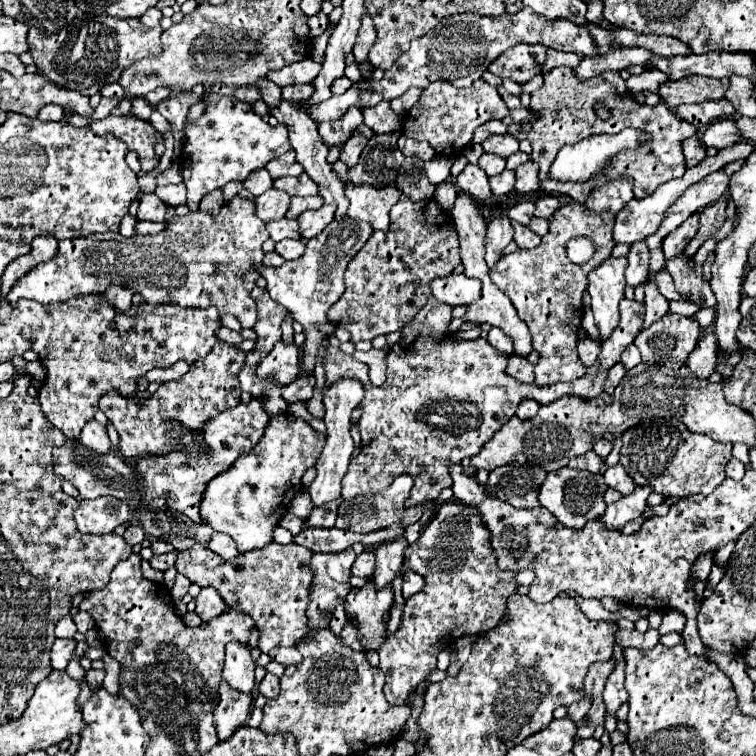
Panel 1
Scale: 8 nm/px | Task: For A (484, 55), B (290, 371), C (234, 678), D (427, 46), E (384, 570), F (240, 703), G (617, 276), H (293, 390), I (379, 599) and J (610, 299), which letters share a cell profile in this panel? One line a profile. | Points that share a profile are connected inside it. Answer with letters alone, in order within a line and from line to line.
A D
B
C
E
F
G J
H
I

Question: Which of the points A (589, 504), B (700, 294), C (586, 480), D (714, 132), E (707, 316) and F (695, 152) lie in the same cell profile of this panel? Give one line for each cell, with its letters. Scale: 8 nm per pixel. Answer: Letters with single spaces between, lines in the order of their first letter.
A C
B
D
E
F

